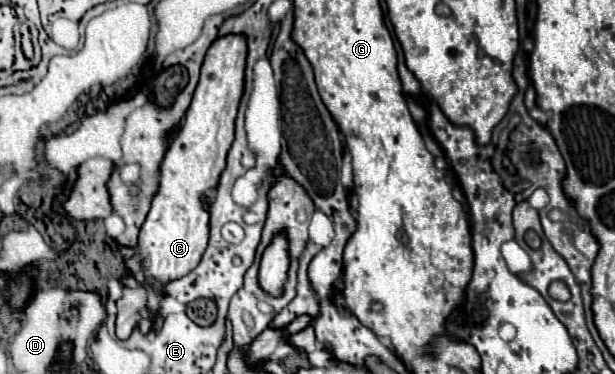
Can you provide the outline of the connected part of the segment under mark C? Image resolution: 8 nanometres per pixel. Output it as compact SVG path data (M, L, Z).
M223 35L213 41L209 47L209 53L205 55L201 77L193 95L193 101L187 109L185 123L177 131L171 147L165 153L165 159L161 163L161 177L159 177L159 189L157 195L151 201L151 209L147 213L147 219L139 233L139 259L145 275L153 275L153 279L145 279L143 285L137 289L123 289L123 297L117 301L117 337L127 339L133 331L133 327L139 321L139 307L147 307L147 293L155 287L165 285L171 279L179 279L187 275L191 269L195 269L207 249L209 241L209 191L219 185L219 177L227 165L227 153L233 143L233 123L237 117L239 101L243 95L245 85L245 65L247 65L247 37L245 35Z

